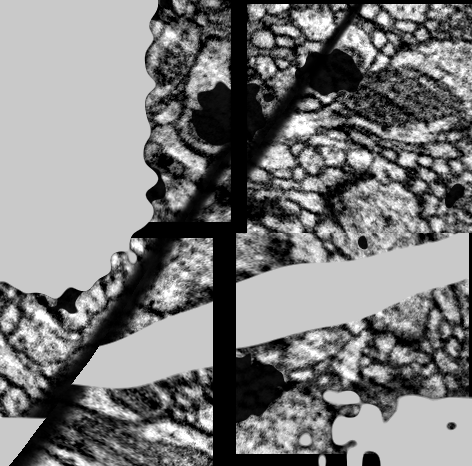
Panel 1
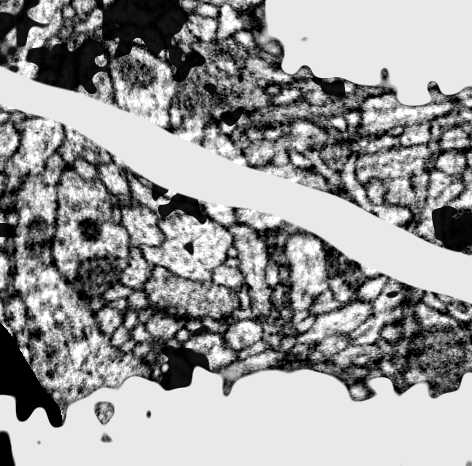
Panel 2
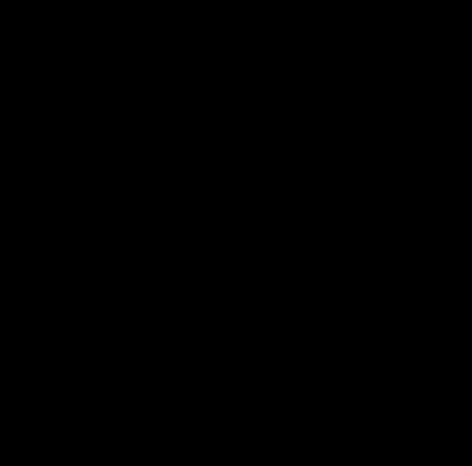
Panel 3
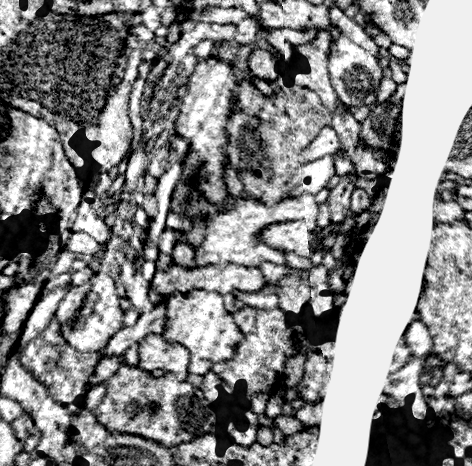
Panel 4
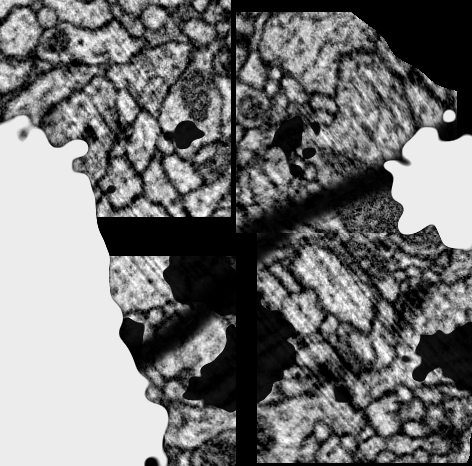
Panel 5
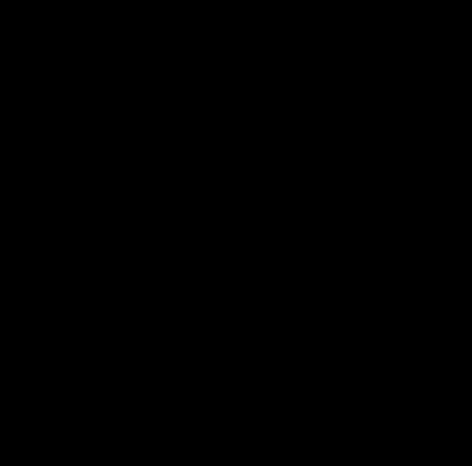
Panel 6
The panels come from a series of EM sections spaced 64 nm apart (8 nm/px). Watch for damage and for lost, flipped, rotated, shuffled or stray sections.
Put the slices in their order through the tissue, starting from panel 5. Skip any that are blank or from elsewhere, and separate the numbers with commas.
5, 2, 4, 1

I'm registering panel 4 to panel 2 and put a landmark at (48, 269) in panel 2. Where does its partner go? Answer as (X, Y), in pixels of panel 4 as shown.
(171, 459)

